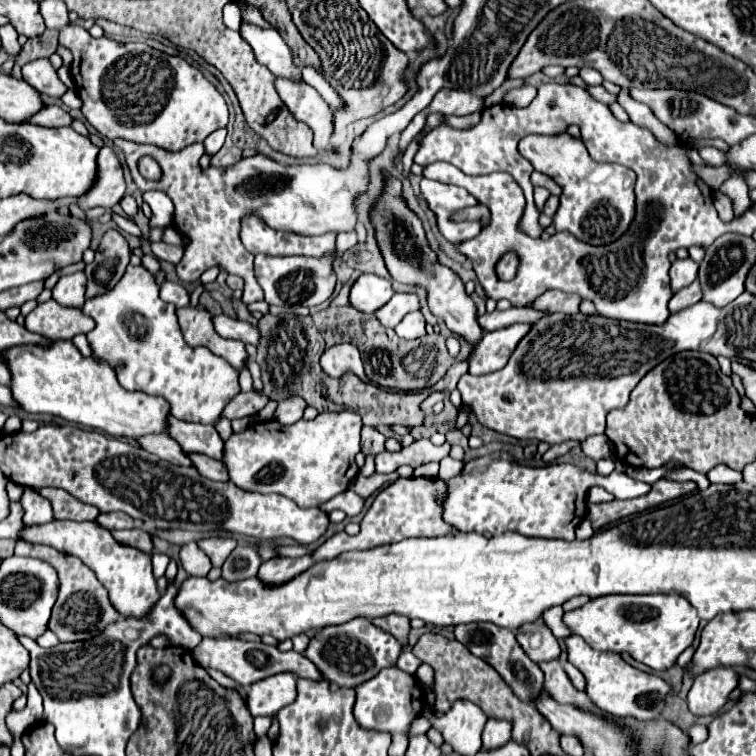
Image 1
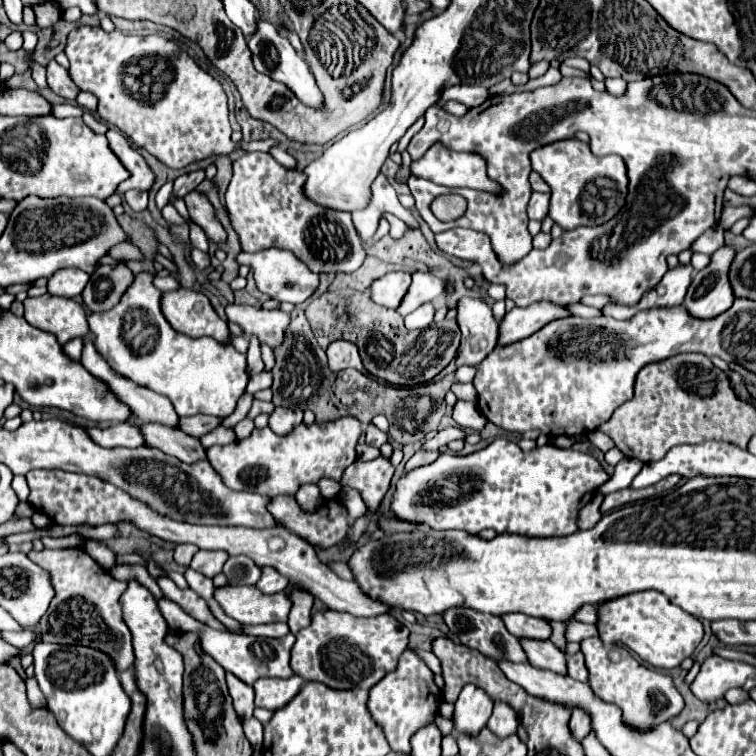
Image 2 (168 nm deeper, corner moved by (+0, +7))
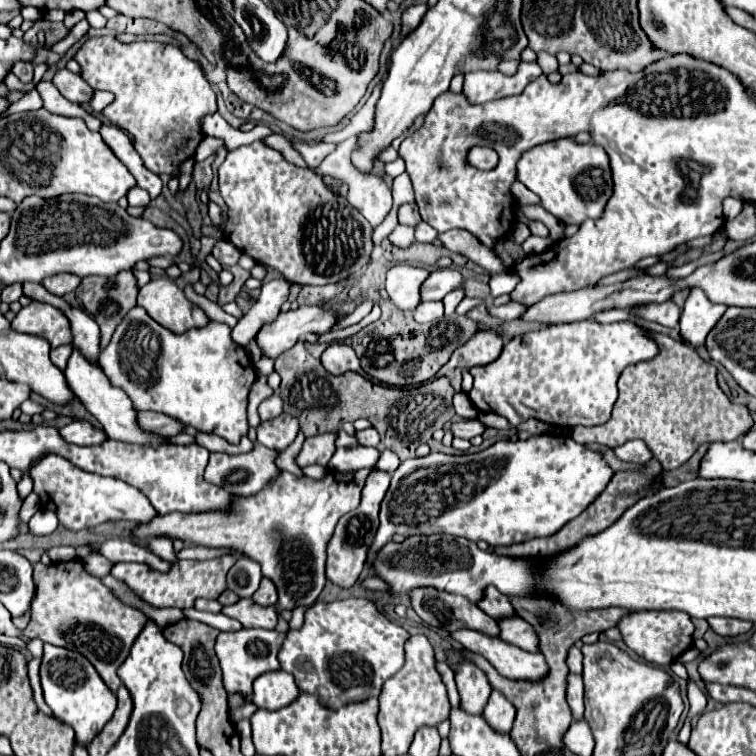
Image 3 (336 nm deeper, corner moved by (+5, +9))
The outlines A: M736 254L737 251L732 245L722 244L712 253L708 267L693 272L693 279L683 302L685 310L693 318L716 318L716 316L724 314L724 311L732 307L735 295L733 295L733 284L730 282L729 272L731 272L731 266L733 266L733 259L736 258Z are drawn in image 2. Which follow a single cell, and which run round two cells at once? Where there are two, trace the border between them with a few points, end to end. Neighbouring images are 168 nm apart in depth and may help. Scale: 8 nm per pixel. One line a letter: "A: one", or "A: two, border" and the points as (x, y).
A: one

